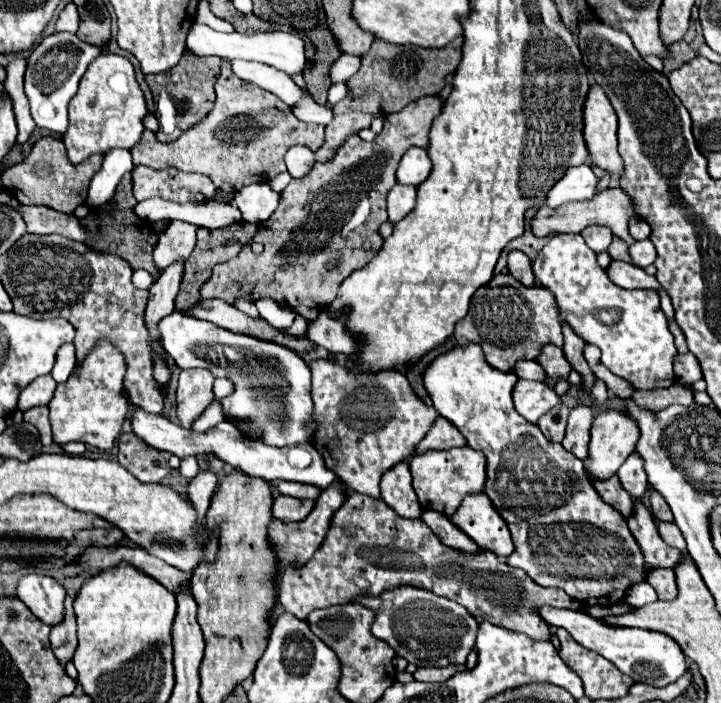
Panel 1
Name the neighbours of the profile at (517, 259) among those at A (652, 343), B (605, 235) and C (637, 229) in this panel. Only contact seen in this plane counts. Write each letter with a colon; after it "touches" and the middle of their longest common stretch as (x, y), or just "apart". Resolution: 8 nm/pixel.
A: touches (532, 272)
B: apart
C: apart

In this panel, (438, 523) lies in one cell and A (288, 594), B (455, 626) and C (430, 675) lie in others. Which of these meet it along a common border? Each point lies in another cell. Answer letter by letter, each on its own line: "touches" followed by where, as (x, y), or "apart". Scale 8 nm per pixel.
A: touches (445, 543)
B: apart
C: apart

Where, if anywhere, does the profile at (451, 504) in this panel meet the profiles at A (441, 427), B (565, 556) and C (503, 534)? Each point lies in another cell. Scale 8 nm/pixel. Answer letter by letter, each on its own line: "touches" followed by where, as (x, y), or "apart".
A: touches (440, 449)
B: touches (485, 464)
C: touches (463, 500)

